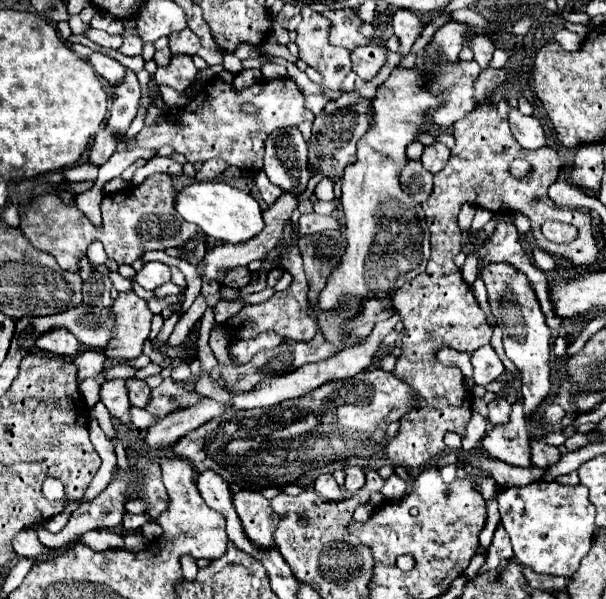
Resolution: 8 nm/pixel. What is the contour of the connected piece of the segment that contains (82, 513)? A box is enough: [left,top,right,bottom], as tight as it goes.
[36,439,136,548]

